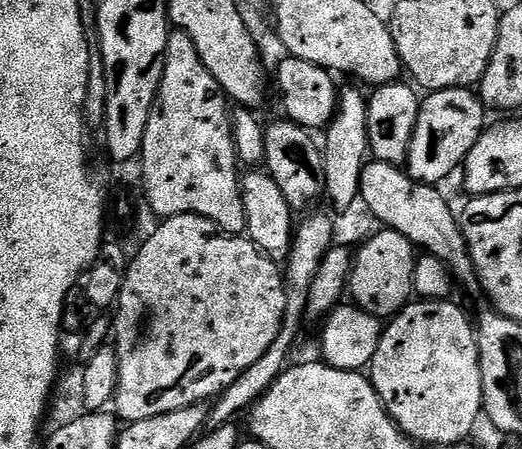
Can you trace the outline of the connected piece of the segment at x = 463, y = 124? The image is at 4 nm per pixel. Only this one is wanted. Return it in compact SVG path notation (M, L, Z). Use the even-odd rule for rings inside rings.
M472 88L438 89L430 92L421 102L421 113L417 116L409 148L407 172L411 180L437 187L444 183L453 172L460 170L468 157L468 153L475 147L476 141L480 139L481 134L487 128L485 114L487 114L487 109L482 104L480 96Z

